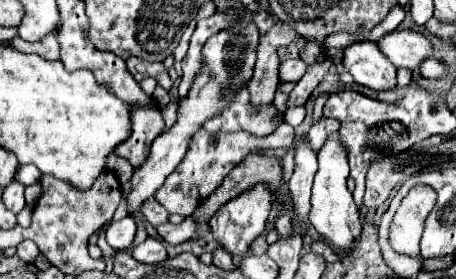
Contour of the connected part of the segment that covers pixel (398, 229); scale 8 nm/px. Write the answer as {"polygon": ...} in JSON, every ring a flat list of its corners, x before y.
{"polygon":[[415,185,401,203,401,209,393,217,389,230,389,241,395,251,417,257,423,221,435,205,437,193,429,185]]}

